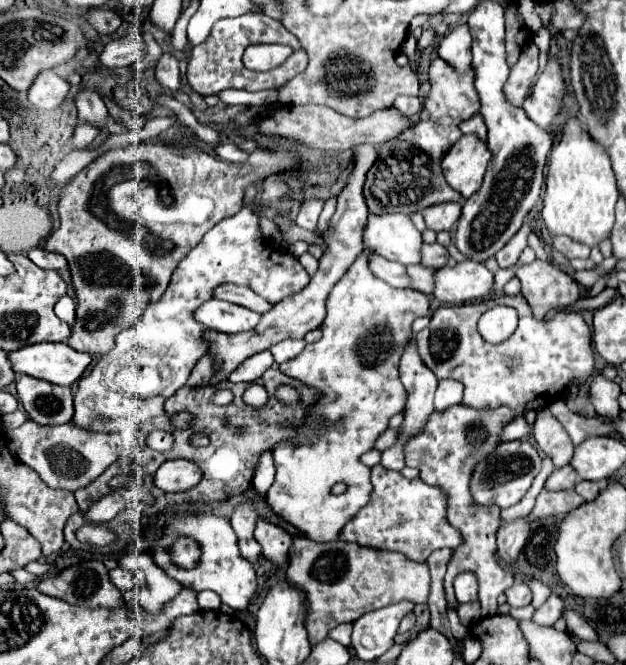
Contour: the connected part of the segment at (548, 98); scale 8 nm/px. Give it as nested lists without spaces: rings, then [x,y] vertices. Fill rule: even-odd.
[[[556,57],[548,59],[548,65],[538,75],[536,85],[524,101],[524,111],[542,129],[550,127],[552,119],[562,109],[562,99],[566,95],[566,83],[562,77],[562,67]]]

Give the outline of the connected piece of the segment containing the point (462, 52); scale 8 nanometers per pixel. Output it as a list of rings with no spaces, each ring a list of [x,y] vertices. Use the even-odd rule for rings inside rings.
[[[462,23],[450,29],[450,33],[440,41],[438,55],[458,71],[466,71],[472,63],[470,47],[472,47],[472,35],[468,31],[468,25]]]

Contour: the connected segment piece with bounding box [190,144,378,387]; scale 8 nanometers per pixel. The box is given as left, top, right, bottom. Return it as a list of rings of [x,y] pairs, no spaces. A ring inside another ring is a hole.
[[[367,144],[354,147],[352,171],[348,175],[348,181],[346,181],[342,193],[338,195],[336,213],[328,221],[328,229],[322,235],[322,239],[326,243],[326,249],[324,249],[324,253],[320,257],[318,271],[312,275],[308,287],[304,287],[304,291],[276,303],[266,315],[262,315],[262,321],[258,323],[258,327],[248,331],[248,333],[238,333],[238,335],[224,335],[224,333],[218,333],[218,331],[208,333],[206,337],[212,339],[212,355],[216,357],[216,363],[214,363],[214,357],[210,353],[204,355],[200,359],[200,363],[196,363],[196,367],[194,367],[194,373],[190,377],[190,387],[202,387],[202,385],[208,385],[210,381],[212,381],[212,385],[216,385],[218,381],[226,379],[230,375],[230,371],[234,371],[250,355],[266,351],[272,345],[276,345],[278,341],[284,341],[284,339],[290,339],[290,337],[304,337],[308,331],[320,327],[320,323],[326,317],[324,301],[326,301],[328,293],[332,291],[332,287],[340,281],[340,277],[348,271],[352,261],[364,249],[364,223],[368,219],[368,209],[366,209],[366,203],[364,203],[362,187],[364,187],[364,179],[366,179],[368,169],[372,167],[377,159],[378,151],[375,148]],[[218,369],[220,369],[220,373],[218,373]]]

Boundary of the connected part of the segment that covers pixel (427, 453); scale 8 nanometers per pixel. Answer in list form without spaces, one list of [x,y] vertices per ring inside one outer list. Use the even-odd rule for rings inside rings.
[[[454,405],[444,413],[432,413],[424,433],[406,445],[406,465],[420,469],[420,479],[424,479],[428,485],[440,485],[448,493],[448,521],[464,537],[464,543],[454,549],[454,557],[444,578],[446,601],[454,609],[457,608],[458,602],[453,591],[454,577],[458,573],[470,571],[476,575],[480,585],[484,617],[496,615],[496,599],[508,589],[510,583],[514,583],[514,577],[496,559],[496,531],[500,525],[500,511],[498,507],[476,505],[468,491],[468,481],[474,465],[488,457],[488,453],[498,445],[500,431],[508,421],[512,421],[512,411],[508,407],[498,407],[496,411],[474,411],[464,405]]]

